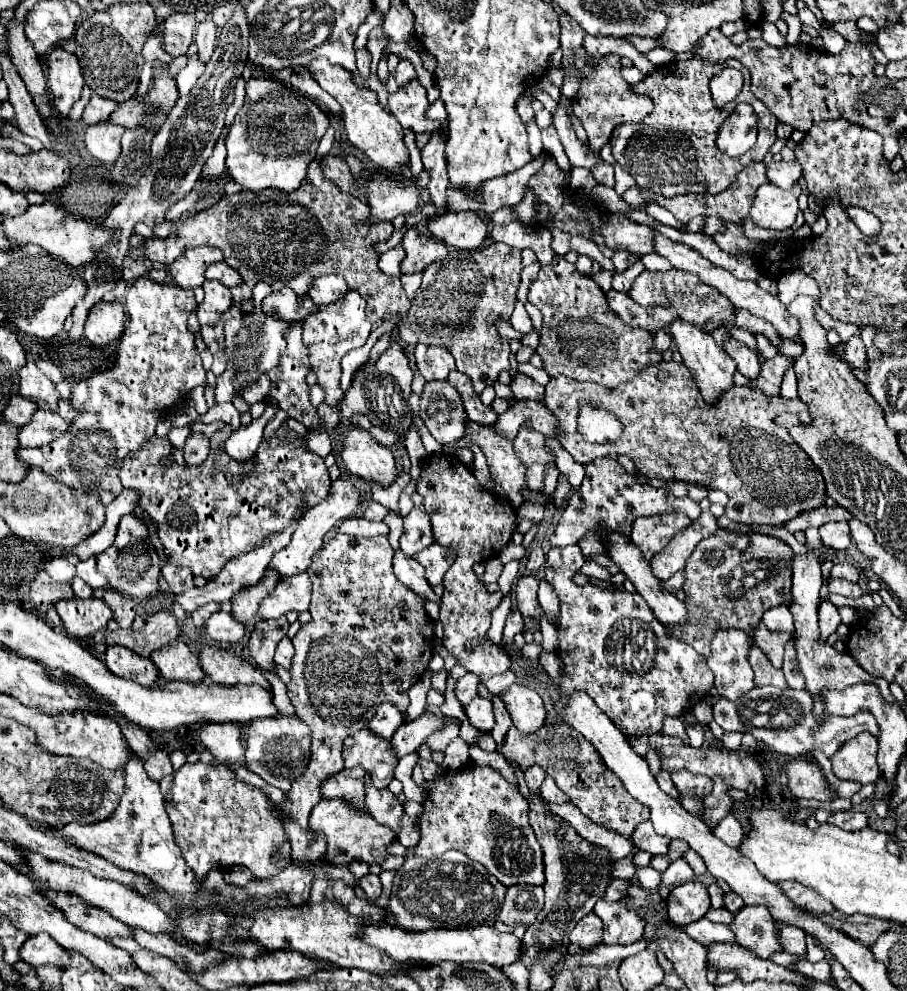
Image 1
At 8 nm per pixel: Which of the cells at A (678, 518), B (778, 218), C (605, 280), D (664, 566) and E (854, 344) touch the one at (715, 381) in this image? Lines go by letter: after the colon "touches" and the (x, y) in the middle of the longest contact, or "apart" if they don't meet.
A: apart
B: apart
C: apart
D: apart
E: apart

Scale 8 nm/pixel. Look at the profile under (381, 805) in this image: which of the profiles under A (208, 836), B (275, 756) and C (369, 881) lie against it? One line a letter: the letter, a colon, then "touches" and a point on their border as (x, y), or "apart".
A: apart
B: apart
C: apart

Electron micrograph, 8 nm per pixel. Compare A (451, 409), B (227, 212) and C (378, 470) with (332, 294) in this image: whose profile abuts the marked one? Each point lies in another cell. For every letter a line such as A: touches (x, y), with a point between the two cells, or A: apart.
A: apart
B: touches (336, 274)
C: apart

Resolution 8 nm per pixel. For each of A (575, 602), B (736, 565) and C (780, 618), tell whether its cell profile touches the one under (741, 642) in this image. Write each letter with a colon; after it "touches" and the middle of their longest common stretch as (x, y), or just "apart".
A: touches (710, 670)
B: touches (726, 628)
C: apart

